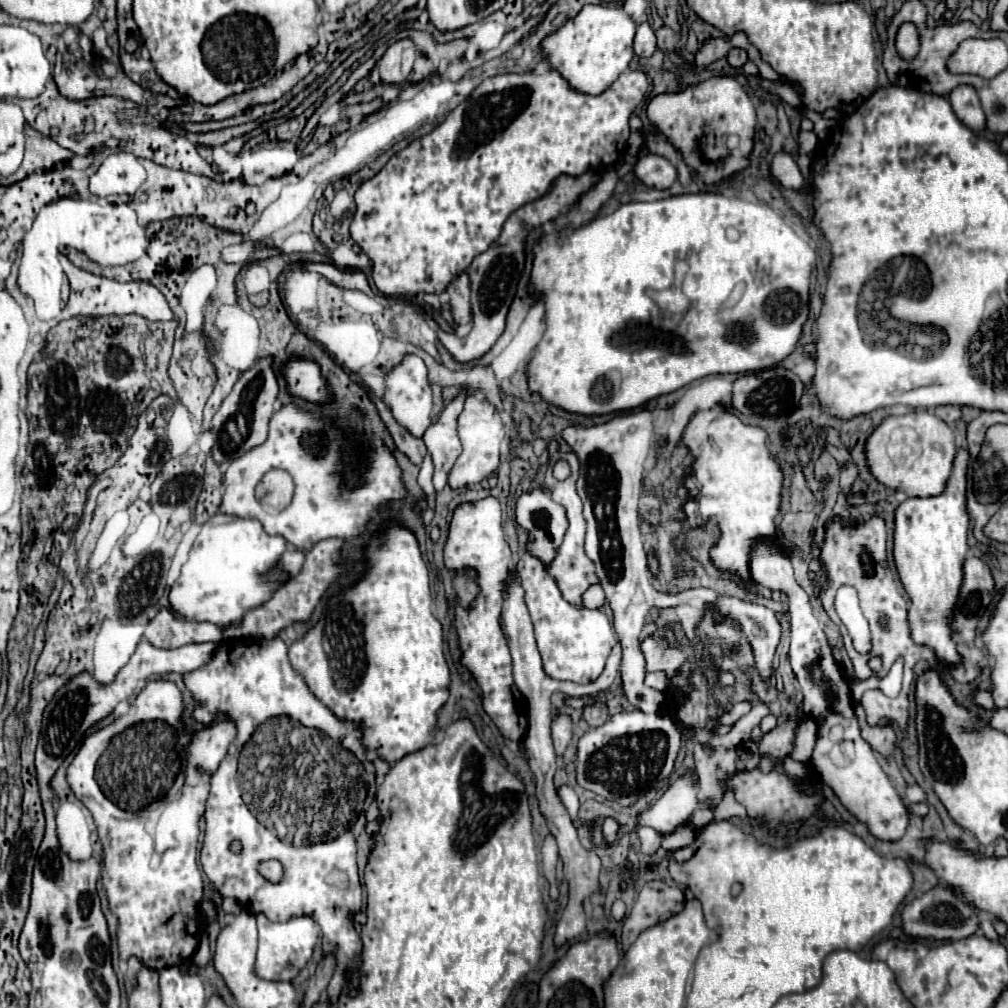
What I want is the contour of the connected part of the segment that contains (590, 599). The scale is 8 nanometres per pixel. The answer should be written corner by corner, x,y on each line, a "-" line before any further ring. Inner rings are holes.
600,585
590,587
584,595
584,607
588,607
588,609
600,609
604,605
604,601
606,601
606,597
604,597
604,591

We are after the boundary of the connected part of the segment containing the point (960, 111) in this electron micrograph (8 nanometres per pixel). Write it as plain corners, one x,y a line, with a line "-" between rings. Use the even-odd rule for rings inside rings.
962,85
956,87
950,95
950,105
954,109
954,113
958,115
958,119
970,127
972,131
982,131
986,127
986,115
982,111
980,99
976,95
976,91
970,85

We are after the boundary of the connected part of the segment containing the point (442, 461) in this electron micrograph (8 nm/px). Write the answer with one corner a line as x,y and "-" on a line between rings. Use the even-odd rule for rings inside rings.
462,391
450,405
446,405
438,421
432,423
422,437
434,461
434,489
436,491
442,491
446,487
448,473
462,453
462,445
456,435
456,419
462,411
464,397
466,397
466,391

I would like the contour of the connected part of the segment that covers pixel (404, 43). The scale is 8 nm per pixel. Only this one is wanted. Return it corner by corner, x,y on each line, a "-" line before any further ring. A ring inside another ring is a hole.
400,39
386,49
382,59
378,61
380,79
386,85
400,85
408,79
414,59
418,57
418,49
410,39

